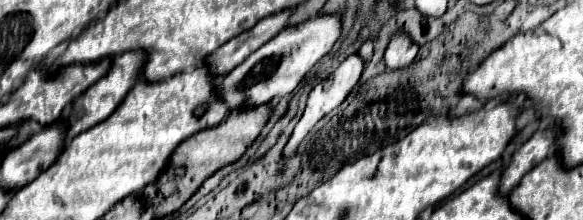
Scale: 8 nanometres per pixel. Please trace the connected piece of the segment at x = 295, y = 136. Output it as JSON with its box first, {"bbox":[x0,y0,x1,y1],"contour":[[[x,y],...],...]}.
{"bbox":[282,54,364,160],"contour":[[[352,54],[348,56],[326,80],[322,80],[308,96],[308,104],[306,104],[306,110],[302,114],[302,118],[298,120],[284,152],[282,152],[282,158],[288,160],[296,154],[296,148],[298,144],[306,138],[306,134],[314,128],[314,124],[324,118],[328,112],[332,112],[334,108],[338,108],[346,98],[348,94],[352,92],[352,88],[358,84],[360,80],[360,74],[362,74],[362,68],[364,68],[364,62]]]}

